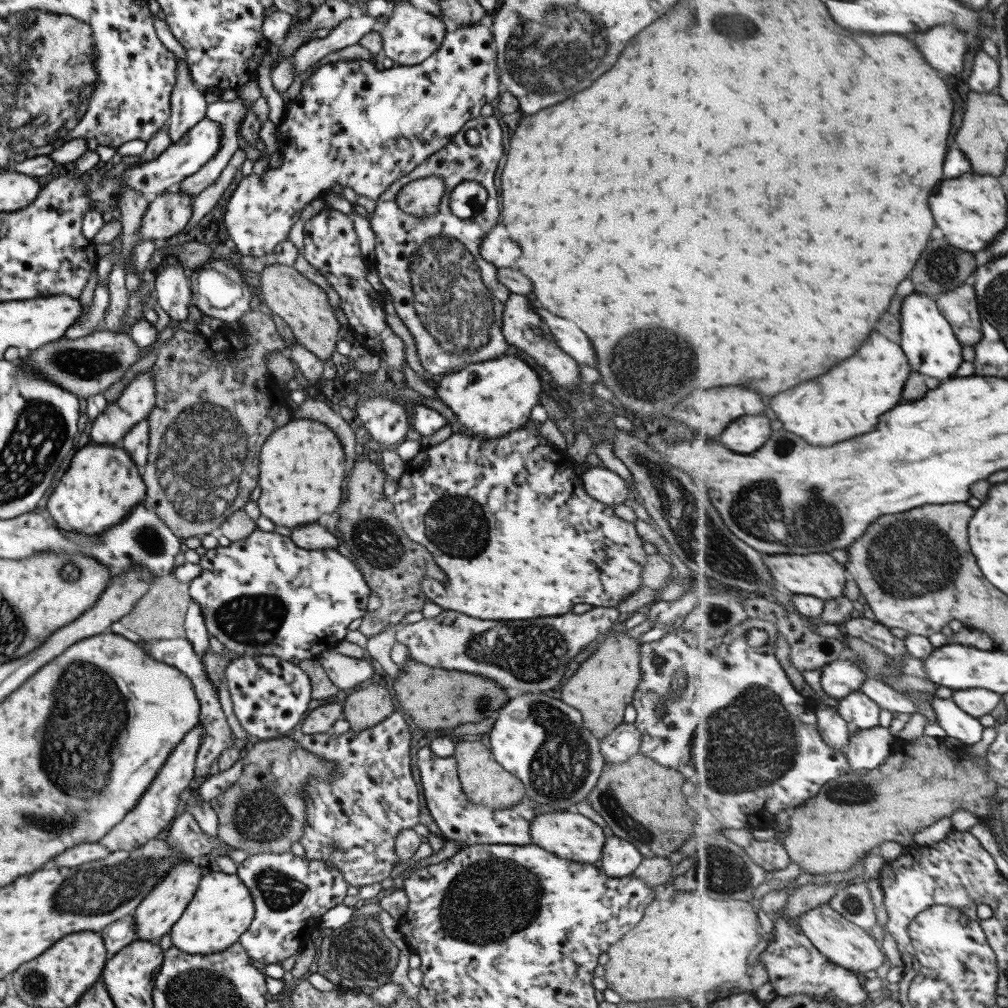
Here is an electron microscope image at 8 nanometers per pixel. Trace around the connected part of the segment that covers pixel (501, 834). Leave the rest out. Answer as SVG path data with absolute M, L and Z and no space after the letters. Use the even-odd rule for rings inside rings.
M421 747L417 750L417 766L419 780L423 788L423 798L437 828L445 841L453 841L460 845L487 845L487 844L530 844L527 826L533 818L531 807L538 807L537 802L524 796L515 806L509 808L489 808L482 804L473 804L466 800L460 787L456 773L456 762L451 757L435 756L431 749Z

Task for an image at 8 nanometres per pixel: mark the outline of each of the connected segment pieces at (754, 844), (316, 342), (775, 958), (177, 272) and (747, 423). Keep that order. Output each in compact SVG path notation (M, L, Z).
M752 840L749 846L743 848L755 864L759 864L765 871L784 869L791 863L787 850L783 847L780 840L767 840L763 843Z
M271 263L265 267L260 272L258 280L263 304L287 324L291 329L294 340L304 346L305 350L311 352L317 359L323 362L330 359L332 352L336 350L336 342L339 340L337 334L341 333L342 330L332 313L331 307L329 307L325 292L312 281L308 281L307 278L303 277L294 267L280 265L279 263Z
M781 919L779 923L775 930L775 940L770 942L759 956L777 995L803 993L813 995L820 1001L831 1001L845 1007L861 1005L873 997L863 987L862 976L830 961L800 929L799 922L793 919Z
M181 261L166 265L154 278L155 298L161 310L171 321L187 318L187 307L191 304L189 280Z
M743 416L730 422L718 438L729 450L749 454L757 452L771 434L771 420L767 416Z

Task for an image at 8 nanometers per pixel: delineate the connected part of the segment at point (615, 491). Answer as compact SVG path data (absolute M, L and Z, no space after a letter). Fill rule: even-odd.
M589 467L579 477L587 495L611 508L621 505L623 500L635 499L635 493L626 488L626 482L606 467Z

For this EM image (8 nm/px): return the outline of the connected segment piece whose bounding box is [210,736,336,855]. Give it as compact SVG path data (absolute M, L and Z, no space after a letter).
M284 736L255 741L253 747L246 752L243 758L239 759L239 762L242 763L239 778L210 801L211 808L218 818L216 838L223 844L233 849L243 850L249 855L289 851L289 847L299 842L304 832L306 813L304 785L307 783L306 780L310 775L316 776L318 780L328 780L330 774L336 770L336 766L331 761L326 761L302 749L296 740Z

